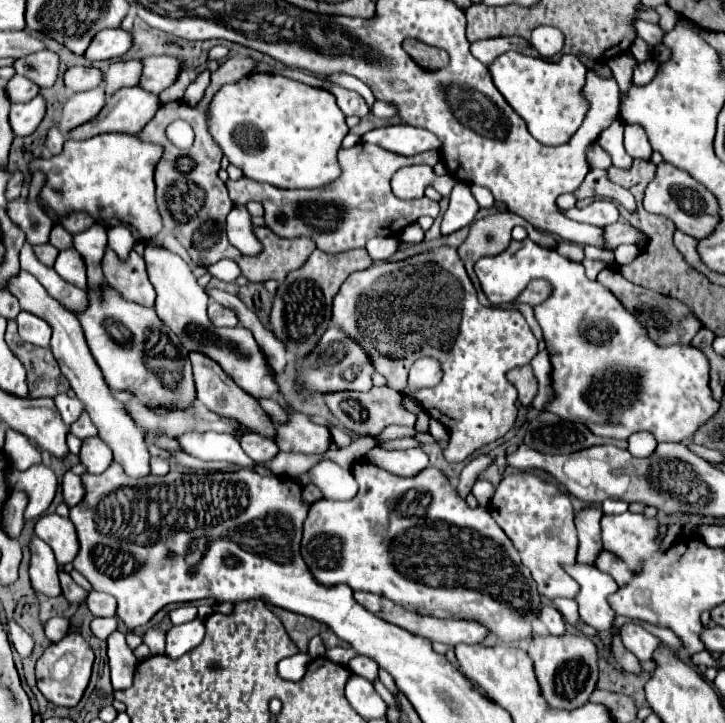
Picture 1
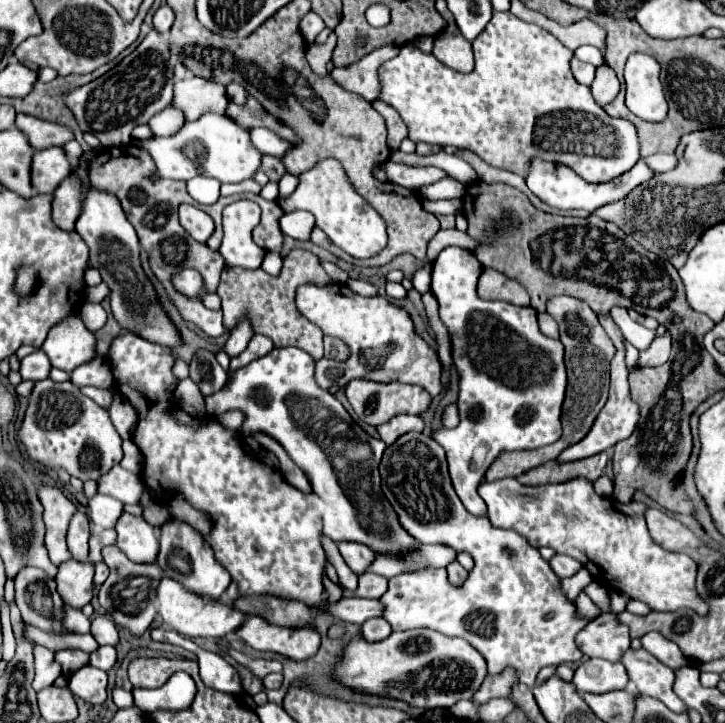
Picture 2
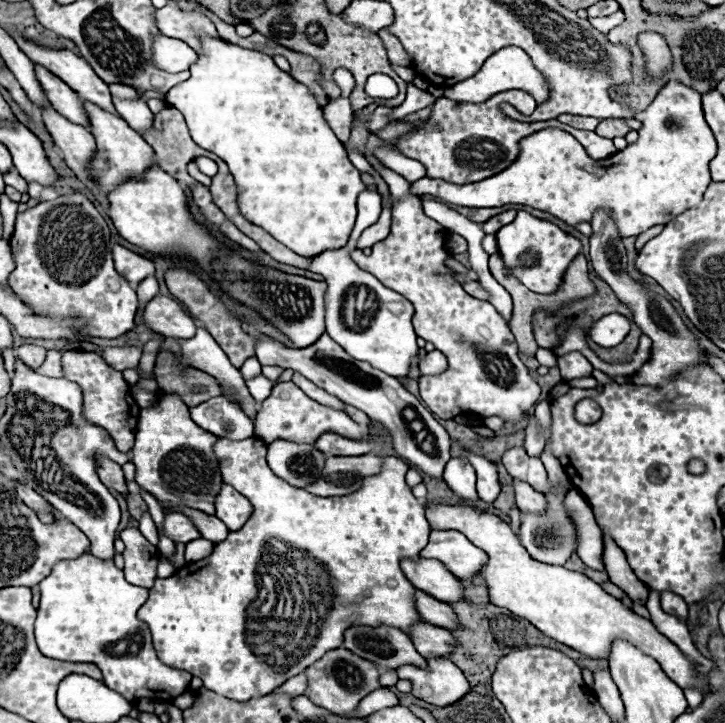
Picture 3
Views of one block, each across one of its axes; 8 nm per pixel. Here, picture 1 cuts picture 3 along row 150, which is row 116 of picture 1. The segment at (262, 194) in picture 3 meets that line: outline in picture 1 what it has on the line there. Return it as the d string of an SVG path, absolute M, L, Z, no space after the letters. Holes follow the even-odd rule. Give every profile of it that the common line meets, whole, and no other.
M254 72L236 84L218 90L210 104L210 134L228 156L230 164L242 168L246 178L268 182L276 188L320 188L340 176L336 154L348 134L346 116L338 108L334 94L290 80L280 72Z

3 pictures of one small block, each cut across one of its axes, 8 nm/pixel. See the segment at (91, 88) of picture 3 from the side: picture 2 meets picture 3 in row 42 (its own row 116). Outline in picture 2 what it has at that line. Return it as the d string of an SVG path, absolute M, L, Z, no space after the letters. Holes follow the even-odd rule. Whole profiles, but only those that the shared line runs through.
M18 114L16 126L28 134L30 144L36 150L44 150L50 146L64 146L66 142L74 140L74 132L68 126L60 126L56 122L44 122L42 118L32 118L30 114ZM42 142L42 144L34 144Z

